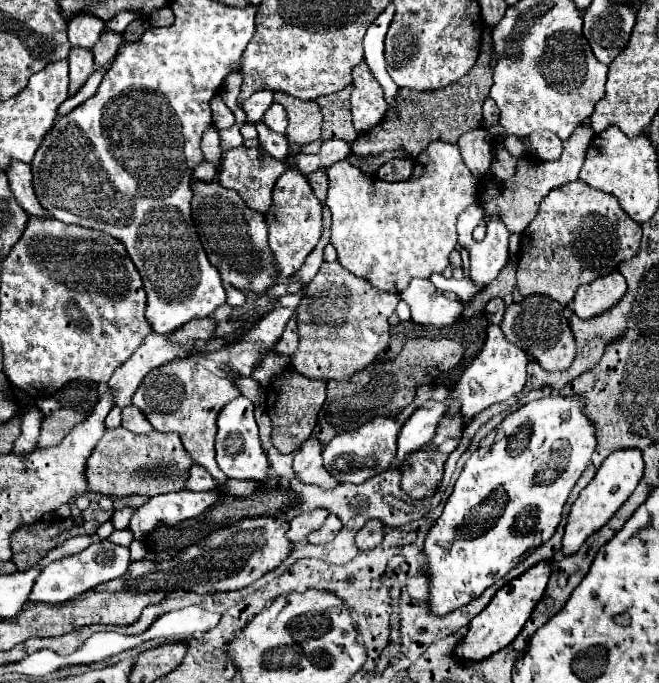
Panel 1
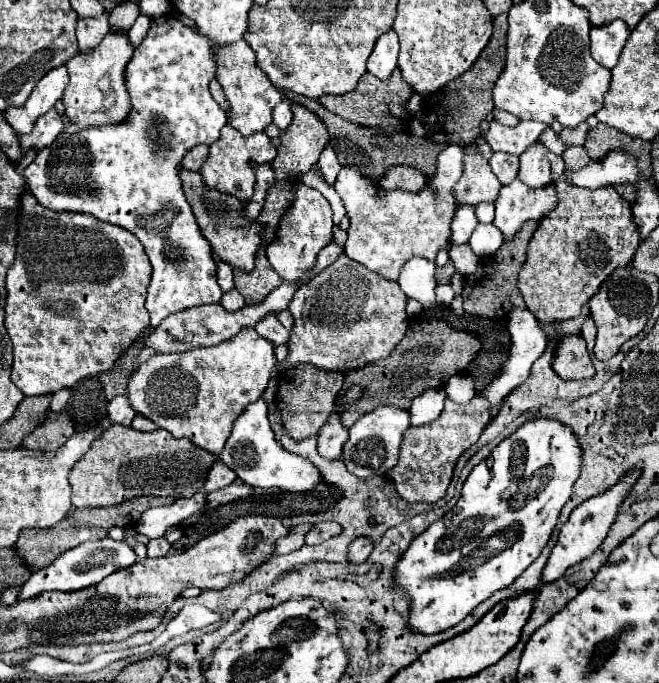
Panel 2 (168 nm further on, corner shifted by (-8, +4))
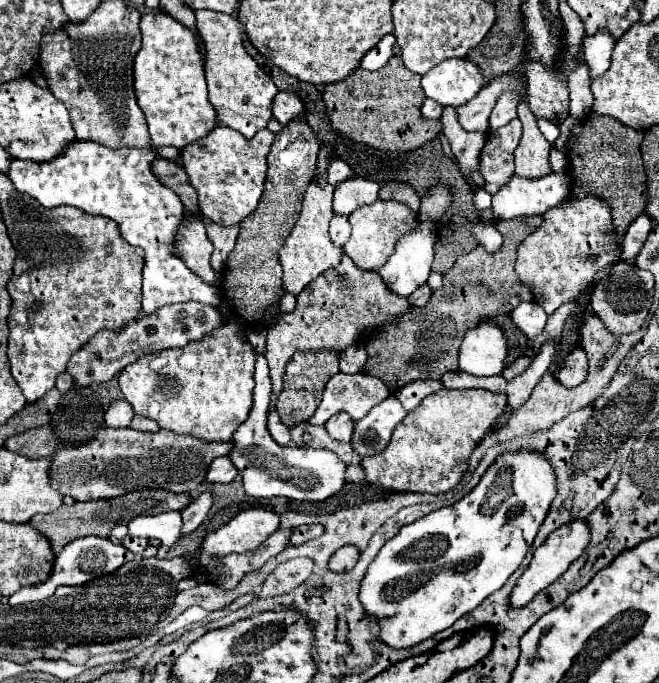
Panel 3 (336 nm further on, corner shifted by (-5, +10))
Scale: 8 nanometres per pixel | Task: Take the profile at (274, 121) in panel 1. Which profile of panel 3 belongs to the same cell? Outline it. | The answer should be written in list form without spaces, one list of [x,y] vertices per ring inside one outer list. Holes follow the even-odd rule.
[[[279,92],[273,100],[273,116],[279,120],[281,126],[285,126],[289,120],[301,116],[303,102],[293,92]]]

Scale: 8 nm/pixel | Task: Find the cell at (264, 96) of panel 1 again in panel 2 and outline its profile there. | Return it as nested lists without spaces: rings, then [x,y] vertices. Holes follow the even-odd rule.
[[[238,40],[230,46],[214,48],[216,56],[216,80],[220,82],[226,100],[228,100],[228,124],[242,132],[244,136],[252,136],[256,132],[264,132],[268,124],[272,124],[272,110],[282,100],[282,94],[272,86],[268,76],[256,66],[256,54],[246,40]]]

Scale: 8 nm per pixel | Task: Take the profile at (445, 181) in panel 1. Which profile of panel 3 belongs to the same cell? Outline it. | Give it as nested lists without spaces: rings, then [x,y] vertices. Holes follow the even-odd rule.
[[[375,200],[373,204],[361,206],[357,208],[351,216],[349,216],[349,224],[351,224],[351,238],[345,244],[345,252],[351,256],[351,260],[363,268],[363,270],[377,270],[381,266],[385,266],[387,258],[393,254],[395,244],[407,234],[413,232],[419,226],[417,214],[413,210],[409,210],[409,206],[395,202],[395,200]]]

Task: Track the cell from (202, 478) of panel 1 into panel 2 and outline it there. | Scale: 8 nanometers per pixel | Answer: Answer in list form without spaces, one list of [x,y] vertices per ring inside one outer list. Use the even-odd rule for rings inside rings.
[[[218,460],[218,462],[212,466],[210,474],[208,474],[208,480],[206,480],[206,484],[204,484],[204,490],[206,490],[206,492],[214,492],[214,490],[218,490],[218,488],[226,488],[226,486],[230,486],[236,478],[238,478],[238,476],[236,476],[222,460]]]

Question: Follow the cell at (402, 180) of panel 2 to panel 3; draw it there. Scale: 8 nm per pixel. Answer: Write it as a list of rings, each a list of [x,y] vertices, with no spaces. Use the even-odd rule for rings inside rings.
[[[393,180],[383,182],[381,190],[379,190],[379,198],[383,198],[383,200],[399,200],[399,202],[407,204],[413,212],[419,212],[419,194],[407,182],[393,182]]]

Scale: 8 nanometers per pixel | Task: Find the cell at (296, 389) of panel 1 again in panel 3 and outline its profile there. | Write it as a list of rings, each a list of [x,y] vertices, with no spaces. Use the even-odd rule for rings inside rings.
[[[319,350],[319,352],[297,352],[289,362],[287,370],[283,376],[283,390],[277,396],[277,412],[281,416],[281,422],[285,426],[297,426],[301,422],[307,422],[313,414],[315,408],[319,406],[319,396],[331,380],[331,376],[339,374],[339,354],[335,350]]]

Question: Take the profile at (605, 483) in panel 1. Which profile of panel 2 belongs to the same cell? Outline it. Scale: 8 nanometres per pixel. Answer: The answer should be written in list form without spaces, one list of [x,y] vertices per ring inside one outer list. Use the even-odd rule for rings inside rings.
[[[634,470],[632,474],[628,474],[626,478],[622,478],[614,488],[610,488],[606,494],[600,494],[600,496],[594,496],[586,502],[582,502],[568,518],[568,522],[560,528],[560,536],[558,536],[558,542],[556,546],[552,548],[550,552],[550,558],[542,570],[542,582],[548,584],[548,582],[554,582],[558,578],[562,578],[562,574],[566,574],[566,570],[578,562],[582,562],[584,558],[588,558],[590,554],[594,554],[594,550],[604,542],[614,518],[616,518],[616,512],[618,512],[618,506],[622,504],[622,500],[626,498],[626,494],[630,492],[630,488],[634,486],[636,478],[638,478],[638,470]]]

